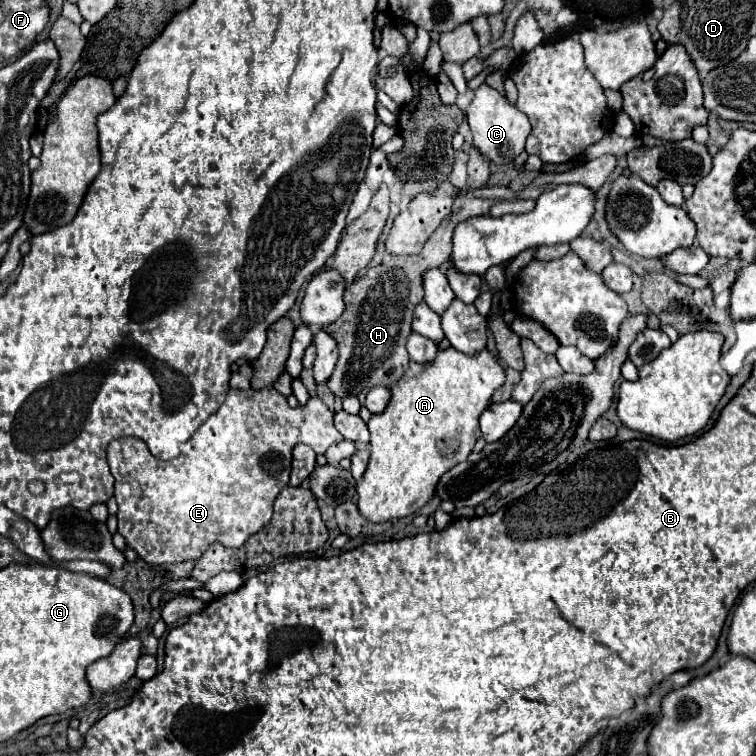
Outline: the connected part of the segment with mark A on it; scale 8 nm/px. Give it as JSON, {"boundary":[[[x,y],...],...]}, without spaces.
{"boundary":[[[454,347],[438,351],[436,359],[428,365],[410,363],[400,383],[394,383],[392,399],[382,413],[372,414],[368,421],[370,432],[370,463],[358,483],[358,511],[372,523],[384,523],[396,517],[418,513],[434,495],[440,477],[454,465],[468,459],[476,439],[482,435],[478,417],[488,407],[492,393],[502,387],[504,369],[494,355],[484,349],[480,355],[460,355]]]}

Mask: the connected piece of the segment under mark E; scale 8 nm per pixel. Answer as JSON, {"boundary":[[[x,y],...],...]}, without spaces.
{"boundary":[[[274,387],[260,391],[230,389],[226,403],[198,427],[198,431],[182,445],[176,459],[156,459],[146,443],[136,437],[112,441],[108,445],[108,465],[116,479],[114,497],[118,503],[118,533],[126,539],[126,545],[150,565],[200,559],[212,543],[222,543],[234,549],[242,547],[250,535],[258,533],[272,519],[274,499],[284,485],[288,485],[292,447],[303,443],[318,455],[344,439],[334,427],[332,415],[334,413],[320,397],[310,397],[304,407],[292,409],[286,397]]]}

